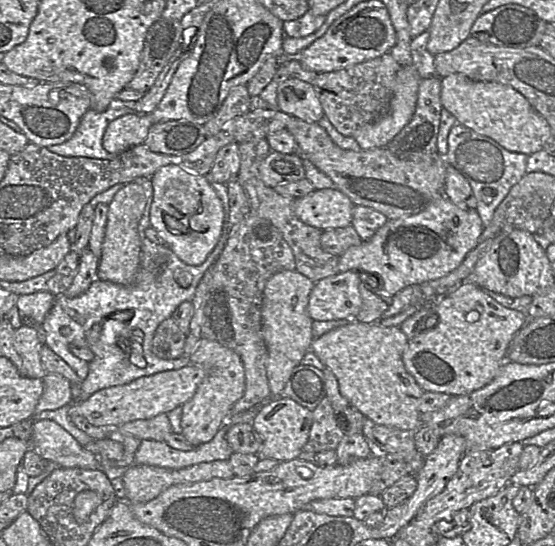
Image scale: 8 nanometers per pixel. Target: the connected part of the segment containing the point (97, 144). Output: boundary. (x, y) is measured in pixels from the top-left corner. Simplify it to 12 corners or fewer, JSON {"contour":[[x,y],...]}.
{"contour":[[127,106],[90,108],[72,137],[48,150],[63,157],[112,160],[103,148],[113,120],[135,112]]}

